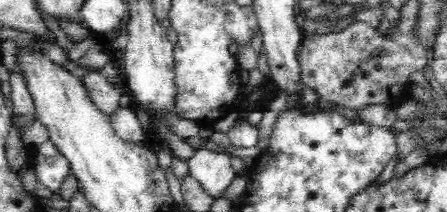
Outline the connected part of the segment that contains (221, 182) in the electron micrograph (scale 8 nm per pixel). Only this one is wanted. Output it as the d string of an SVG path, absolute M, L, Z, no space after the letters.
M206 147L196 150L188 160L189 174L192 175L209 196L218 196L225 192L235 177L230 163L231 155L208 150Z

